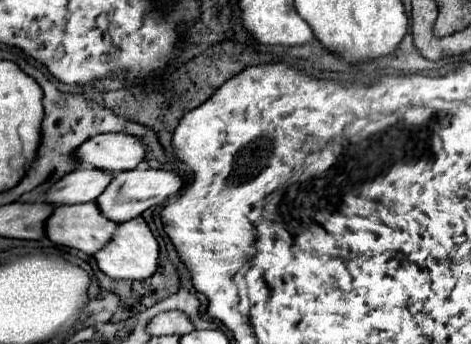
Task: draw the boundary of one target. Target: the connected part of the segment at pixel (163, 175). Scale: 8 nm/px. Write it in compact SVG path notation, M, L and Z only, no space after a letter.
M149 168L149 170L125 170L125 172L119 172L115 176L115 180L109 184L109 188L97 198L97 206L101 208L101 212L109 220L121 224L121 222L137 218L145 210L153 208L155 198L165 200L165 198L177 194L181 188L183 188L183 180L175 172L169 172L169 170L153 170L153 168Z

